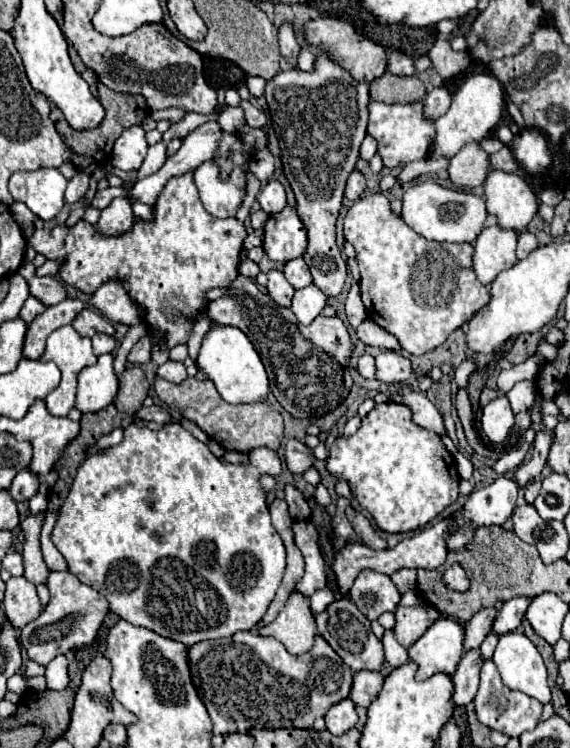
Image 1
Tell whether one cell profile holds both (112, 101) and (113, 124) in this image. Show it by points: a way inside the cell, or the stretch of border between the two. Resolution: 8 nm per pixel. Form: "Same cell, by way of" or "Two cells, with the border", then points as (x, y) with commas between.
Same cell, by way of (112, 113)

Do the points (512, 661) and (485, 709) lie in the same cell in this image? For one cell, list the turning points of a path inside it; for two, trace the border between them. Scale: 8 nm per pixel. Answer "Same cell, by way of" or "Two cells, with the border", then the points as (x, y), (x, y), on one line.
Two cells, with the border (492, 659), (500, 673), (502, 682), (508, 688), (523, 692), (539, 700), (543, 705)

